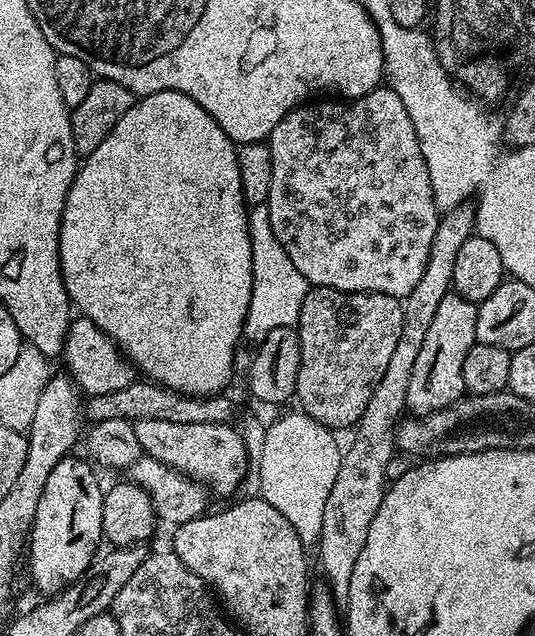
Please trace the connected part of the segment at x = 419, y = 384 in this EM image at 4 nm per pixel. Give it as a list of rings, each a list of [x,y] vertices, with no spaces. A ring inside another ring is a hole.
[[[454,291],[441,299],[437,312],[433,314],[433,323],[429,323],[429,332],[425,334],[425,343],[417,354],[417,363],[413,363],[413,375],[409,378],[407,409],[416,417],[424,417],[433,411],[441,411],[457,403],[467,393],[461,367],[465,367],[465,355],[476,345],[477,331],[476,302],[465,299]]]

